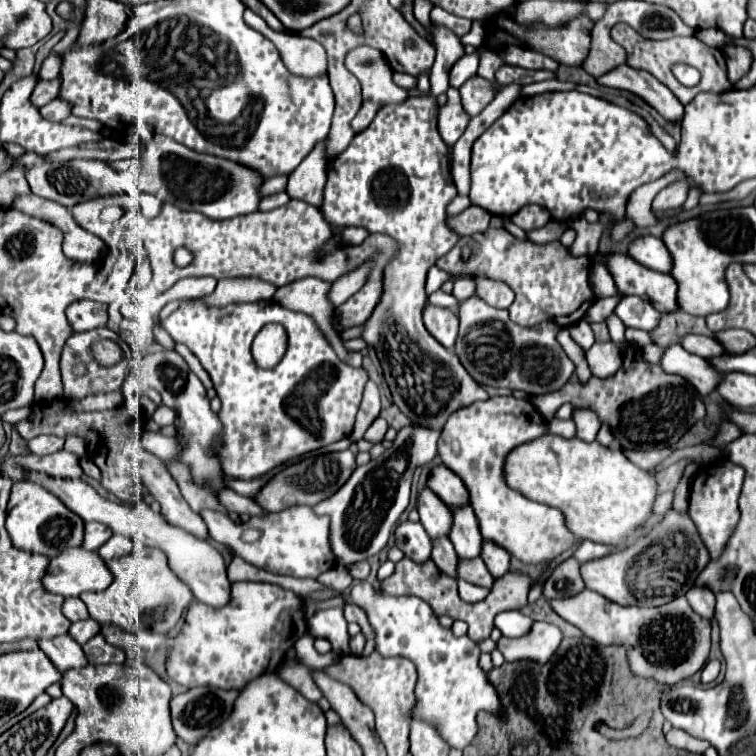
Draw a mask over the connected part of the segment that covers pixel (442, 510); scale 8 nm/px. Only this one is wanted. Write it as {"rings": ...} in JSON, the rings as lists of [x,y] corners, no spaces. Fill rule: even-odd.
{"rings":[[[425,488],[419,494],[419,504],[417,504],[419,516],[421,516],[421,524],[423,528],[429,532],[429,536],[433,540],[437,538],[447,538],[451,528],[453,528],[453,514],[451,510],[439,500],[439,496],[435,496],[429,488]]]}

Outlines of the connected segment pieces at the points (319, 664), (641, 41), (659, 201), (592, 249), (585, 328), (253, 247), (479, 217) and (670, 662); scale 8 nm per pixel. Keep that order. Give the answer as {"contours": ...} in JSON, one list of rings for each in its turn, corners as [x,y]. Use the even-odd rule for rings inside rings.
{"contours":[[[[308,632],[295,642],[295,650],[297,650],[297,658],[309,668],[325,670],[325,668],[329,668],[329,664],[337,662],[337,654],[333,654],[333,652],[317,654],[317,650],[314,648],[314,638]]],[[[615,24],[611,28],[611,36],[613,40],[617,40],[623,48],[627,48],[627,64],[633,66],[633,68],[641,68],[641,70],[647,70],[651,72],[661,84],[665,84],[677,98],[681,104],[689,104],[699,92],[707,90],[707,92],[725,92],[729,88],[733,88],[727,80],[727,66],[725,66],[725,56],[721,50],[717,48],[711,48],[707,44],[703,44],[699,38],[695,36],[689,36],[689,38],[667,38],[667,40],[649,40],[649,38],[643,38],[637,30],[629,28],[627,24]],[[673,62],[685,62],[685,64],[691,64],[691,66],[697,66],[697,70],[701,72],[701,82],[695,86],[695,88],[685,88],[683,84],[677,82],[677,78],[671,74],[671,64]]],[[[675,182],[665,190],[661,190],[653,200],[653,212],[667,212],[667,210],[679,208],[687,198],[687,188],[689,188],[689,182]]],[[[601,216],[601,220],[597,224],[589,224],[585,218],[579,218],[575,220],[575,226],[577,226],[577,240],[575,244],[569,248],[569,252],[573,256],[595,256],[597,254],[597,244],[599,244],[599,238],[607,226],[607,222],[611,222],[613,218],[611,216]]],[[[579,320],[577,324],[571,324],[569,332],[571,332],[571,338],[583,348],[583,352],[587,352],[595,344],[595,336],[587,320]]],[[[289,200],[289,204],[281,208],[253,212],[229,220],[211,220],[199,212],[185,212],[175,204],[163,202],[159,216],[147,220],[145,226],[145,248],[153,268],[153,282],[161,292],[169,290],[177,280],[187,276],[213,276],[217,280],[225,276],[257,276],[273,282],[275,286],[285,286],[305,276],[317,276],[335,282],[341,274],[357,268],[379,250],[383,254],[383,262],[377,262],[367,284],[337,308],[337,328],[345,330],[365,324],[373,314],[373,308],[377,308],[383,292],[383,270],[385,264],[397,256],[397,240],[385,234],[371,234],[359,246],[337,244],[331,246],[325,254],[323,248],[329,246],[333,238],[335,232],[323,220],[319,208],[301,200]],[[179,246],[185,246],[195,254],[195,260],[187,268],[177,268],[173,264],[173,250]]],[[[469,206],[459,216],[449,218],[447,224],[455,232],[459,232],[461,236],[471,236],[475,232],[485,232],[489,228],[489,220],[491,220],[491,214],[489,212],[485,212],[479,206]]],[[[583,590],[569,600],[549,600],[553,610],[577,626],[587,638],[603,646],[625,646],[629,668],[641,676],[659,684],[673,686],[699,672],[711,648],[711,622],[699,616],[685,596],[671,600],[665,606],[639,608],[615,604],[593,590]]]]}

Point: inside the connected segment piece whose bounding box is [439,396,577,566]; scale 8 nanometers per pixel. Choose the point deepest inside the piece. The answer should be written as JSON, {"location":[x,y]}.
{"location":[476,440]}

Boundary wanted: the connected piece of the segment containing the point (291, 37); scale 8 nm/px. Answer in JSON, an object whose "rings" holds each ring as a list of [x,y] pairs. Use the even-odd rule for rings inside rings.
{"rings":[[[249,8],[245,10],[245,22],[277,46],[281,60],[291,74],[303,78],[315,78],[327,74],[327,52],[317,40],[293,32],[275,32],[265,24],[261,16],[257,16]]]}

